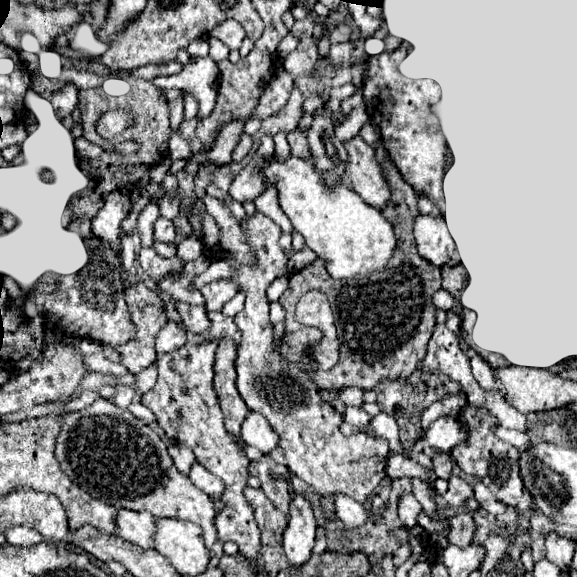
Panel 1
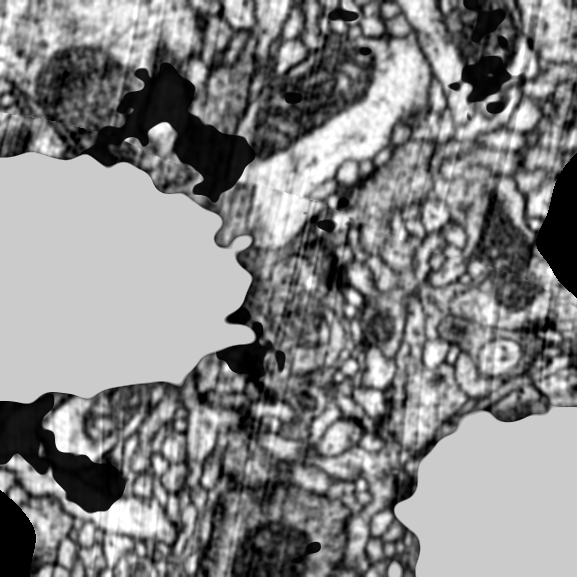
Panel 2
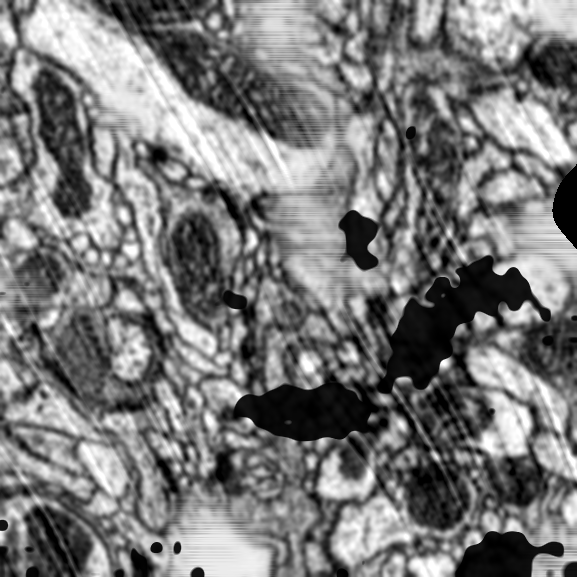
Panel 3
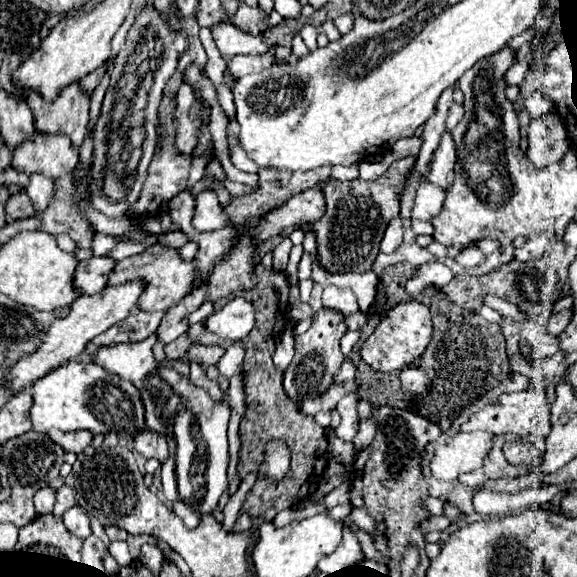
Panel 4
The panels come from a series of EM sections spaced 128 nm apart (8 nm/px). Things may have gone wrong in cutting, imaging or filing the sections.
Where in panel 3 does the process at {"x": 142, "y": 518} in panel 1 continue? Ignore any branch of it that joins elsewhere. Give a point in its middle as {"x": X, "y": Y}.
{"x": 55, "y": 447}

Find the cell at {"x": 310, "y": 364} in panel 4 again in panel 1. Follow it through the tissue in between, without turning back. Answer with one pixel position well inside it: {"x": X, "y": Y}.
{"x": 298, "y": 538}

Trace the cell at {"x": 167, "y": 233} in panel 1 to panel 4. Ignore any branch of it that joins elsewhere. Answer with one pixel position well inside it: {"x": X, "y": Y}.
{"x": 430, "y": 198}

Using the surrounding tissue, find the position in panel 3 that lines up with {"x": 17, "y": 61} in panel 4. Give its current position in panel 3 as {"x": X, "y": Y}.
{"x": 537, "y": 103}

